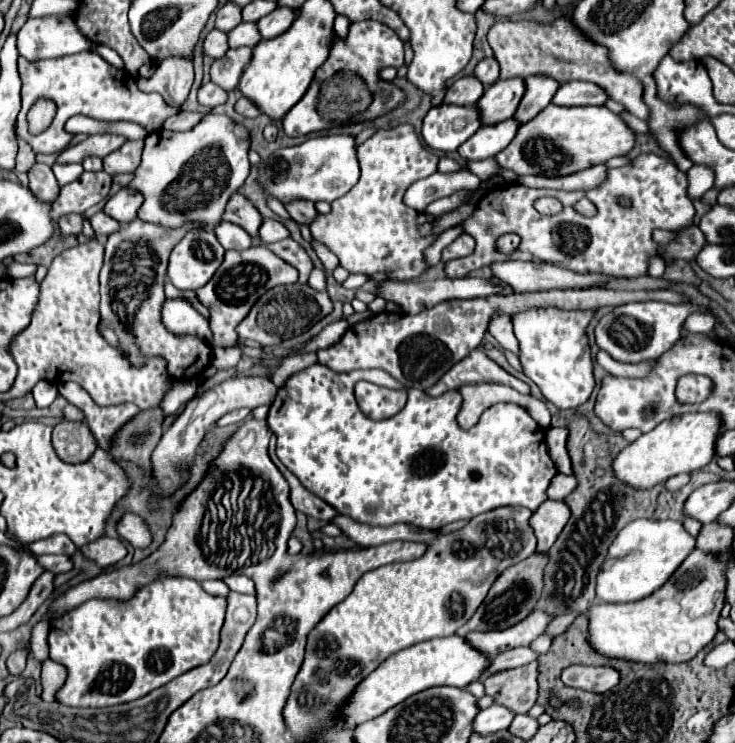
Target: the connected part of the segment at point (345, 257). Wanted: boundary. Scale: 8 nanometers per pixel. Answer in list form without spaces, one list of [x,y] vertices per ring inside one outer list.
[[[411,124],[379,130],[359,146],[357,156],[361,164],[359,182],[331,204],[329,214],[311,222],[313,238],[321,240],[349,272],[367,276],[383,272],[389,280],[419,278],[429,268],[423,252],[437,240],[433,234],[437,218],[405,206],[403,194],[413,182],[436,172],[439,157],[419,142]]]

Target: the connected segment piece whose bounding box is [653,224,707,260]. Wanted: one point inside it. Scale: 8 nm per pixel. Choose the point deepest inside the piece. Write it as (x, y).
(684, 248)

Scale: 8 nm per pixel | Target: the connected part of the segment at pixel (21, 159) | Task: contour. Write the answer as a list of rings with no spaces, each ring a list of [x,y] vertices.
[[[16,136],[17,144],[19,144],[19,154],[17,154],[17,172],[29,172],[29,168],[31,168],[36,162],[36,154],[23,140],[23,138],[19,138]]]

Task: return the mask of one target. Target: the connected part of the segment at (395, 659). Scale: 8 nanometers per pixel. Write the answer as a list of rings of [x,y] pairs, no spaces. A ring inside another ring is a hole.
[[[457,634],[409,646],[409,648],[389,656],[377,670],[373,670],[357,686],[357,690],[353,692],[353,698],[341,710],[345,726],[363,724],[363,722],[387,712],[389,708],[403,702],[405,698],[417,694],[417,692],[423,692],[427,688],[439,686],[439,684],[465,688],[471,682],[481,678],[481,674],[485,672],[485,664],[489,664],[489,662],[491,662],[491,658],[487,654],[473,648],[465,638],[461,638]]]

